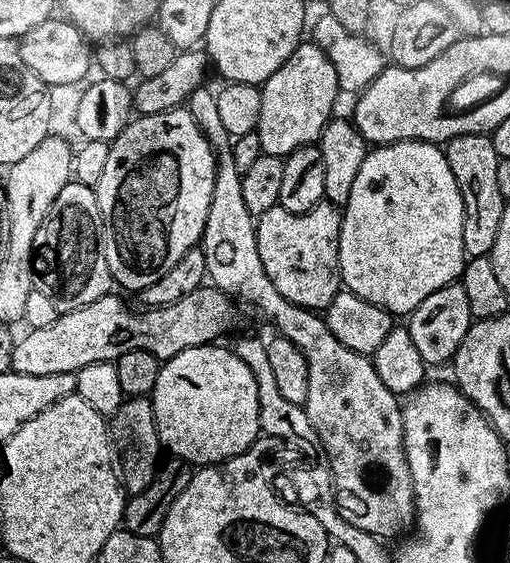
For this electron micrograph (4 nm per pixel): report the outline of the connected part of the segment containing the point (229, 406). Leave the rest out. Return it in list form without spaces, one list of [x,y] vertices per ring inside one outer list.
[[[208,345],[194,347],[177,353],[177,357],[166,360],[157,373],[157,385],[151,390],[151,408],[155,414],[155,432],[164,448],[171,450],[176,459],[192,465],[221,463],[247,450],[260,438],[259,402],[257,381],[249,373],[249,365],[235,355],[230,346]]]

